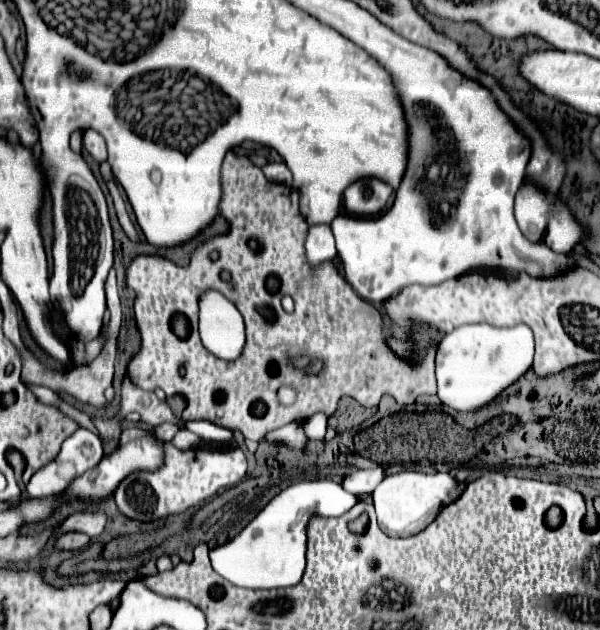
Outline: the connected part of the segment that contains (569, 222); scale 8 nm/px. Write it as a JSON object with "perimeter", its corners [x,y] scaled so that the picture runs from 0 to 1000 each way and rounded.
{"perimeter":[[[887,292],[867,295],[867,302],[860,308],[857,333],[860,333],[863,362],[870,365],[870,371],[883,384],[903,384],[903,387],[910,387],[917,397],[923,397],[930,403],[947,403],[970,381],[970,362],[963,359],[957,343],[950,340],[950,333],[940,330],[937,321],[930,321],[927,311],[913,314],[900,298],[893,298]]]}

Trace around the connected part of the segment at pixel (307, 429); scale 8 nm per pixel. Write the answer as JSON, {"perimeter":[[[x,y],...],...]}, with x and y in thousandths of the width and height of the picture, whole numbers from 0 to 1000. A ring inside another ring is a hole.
{"perimeter":[[[528,656],[505,675],[507,686],[517,700],[538,700],[547,678],[547,663]]]}

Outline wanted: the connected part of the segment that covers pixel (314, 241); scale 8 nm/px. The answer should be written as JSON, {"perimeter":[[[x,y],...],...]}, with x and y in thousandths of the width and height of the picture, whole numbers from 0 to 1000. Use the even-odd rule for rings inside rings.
{"perimeter":[[[533,356],[517,362],[507,394],[510,394],[510,413],[520,425],[530,425],[540,416],[553,416],[560,410],[560,390],[550,359]]]}

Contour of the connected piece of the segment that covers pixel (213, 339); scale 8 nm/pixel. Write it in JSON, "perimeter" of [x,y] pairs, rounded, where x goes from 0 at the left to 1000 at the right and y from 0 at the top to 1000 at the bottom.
{"perimeter":[[[347,460],[333,473],[333,537],[343,552],[370,571],[393,571],[403,562],[403,502],[367,463]]]}

